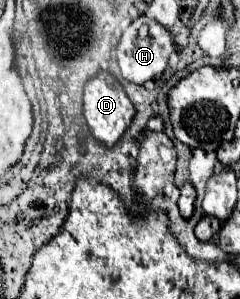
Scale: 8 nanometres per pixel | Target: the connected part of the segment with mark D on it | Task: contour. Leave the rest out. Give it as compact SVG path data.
M103 70L85 84L85 106L83 108L85 108L85 118L87 118L91 134L105 146L115 146L119 138L123 136L123 132L127 130L127 126L131 124L131 118L135 116L135 108L131 100L127 98L119 80L113 74L103 72Z

